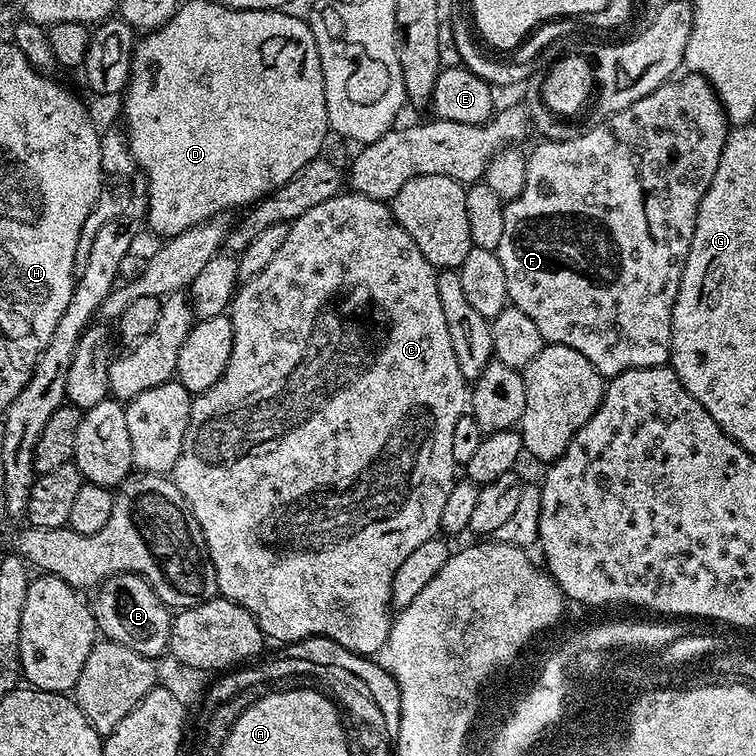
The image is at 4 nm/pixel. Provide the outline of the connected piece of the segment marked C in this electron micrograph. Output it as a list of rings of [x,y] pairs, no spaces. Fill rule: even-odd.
[[[351,190],[330,198],[320,205],[314,206],[314,210],[306,210],[302,218],[293,220],[286,242],[278,250],[277,256],[270,261],[270,266],[258,274],[258,278],[247,280],[237,287],[236,295],[233,296],[230,305],[230,315],[234,326],[234,346],[230,350],[230,362],[226,362],[226,370],[210,390],[199,393],[193,399],[190,410],[190,422],[186,426],[186,438],[182,442],[182,454],[178,454],[178,462],[172,467],[170,476],[176,481],[182,498],[186,498],[188,508],[198,518],[198,526],[202,526],[202,534],[206,538],[206,546],[210,554],[210,562],[214,566],[216,575],[216,590],[223,599],[234,602],[246,610],[258,622],[258,626],[264,631],[269,641],[280,640],[281,645],[292,644],[295,640],[301,640],[307,636],[325,636],[334,638],[346,650],[354,650],[359,656],[375,657],[376,651],[383,649],[388,642],[388,635],[392,629],[394,619],[390,611],[392,602],[392,583],[394,574],[398,574],[398,566],[406,562],[406,557],[414,551],[422,542],[433,539],[441,531],[440,519],[448,505],[448,499],[452,493],[452,486],[458,479],[458,465],[454,462],[453,435],[454,426],[458,418],[465,415],[470,404],[470,384],[464,379],[462,370],[458,368],[458,358],[454,358],[454,345],[450,342],[450,329],[446,327],[446,317],[442,314],[442,302],[438,298],[438,282],[436,281],[437,269],[432,267],[429,260],[414,246],[414,238],[402,230],[402,226],[394,218],[391,207],[385,201],[375,200],[360,196]]]

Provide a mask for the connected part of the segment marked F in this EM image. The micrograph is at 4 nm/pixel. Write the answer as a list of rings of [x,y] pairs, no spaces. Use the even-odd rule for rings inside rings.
[[[684,74],[681,80],[678,79],[668,80],[620,113],[594,123],[596,125],[589,132],[581,131],[569,140],[546,140],[537,143],[537,148],[527,153],[526,186],[522,194],[507,201],[504,206],[506,227],[502,230],[502,242],[498,242],[495,253],[502,262],[502,270],[506,270],[509,301],[534,321],[534,326],[538,326],[538,334],[542,334],[545,342],[578,350],[578,354],[586,357],[605,378],[617,376],[626,370],[659,368],[669,363],[672,355],[672,311],[682,282],[682,270],[690,254],[690,242],[694,238],[700,200],[706,190],[710,190],[710,182],[714,182],[714,170],[718,170],[718,158],[722,158],[722,150],[726,146],[730,131],[728,115],[724,112],[720,99],[716,97],[710,81],[695,74]]]

